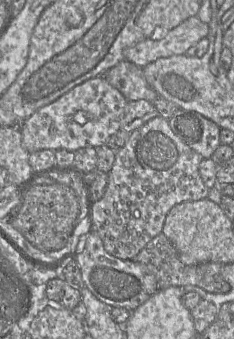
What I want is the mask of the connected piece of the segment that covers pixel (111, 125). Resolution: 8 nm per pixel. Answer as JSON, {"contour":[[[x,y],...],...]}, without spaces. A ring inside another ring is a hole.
{"contour":[[[104,75],[90,78],[22,121],[19,125],[22,144],[28,153],[43,149],[75,152],[83,147],[105,145],[110,136],[121,129],[127,103],[124,95]]]}

